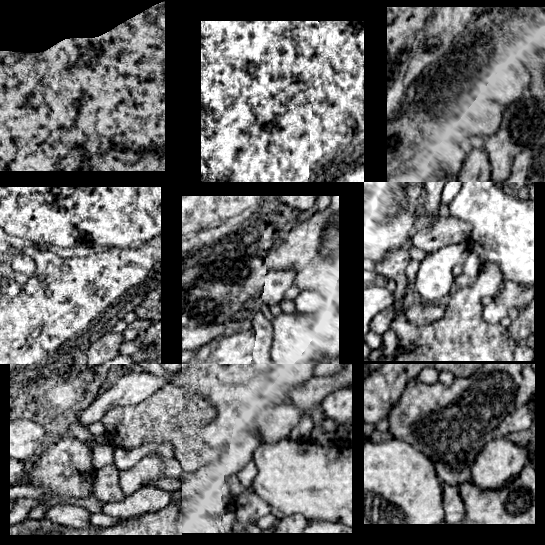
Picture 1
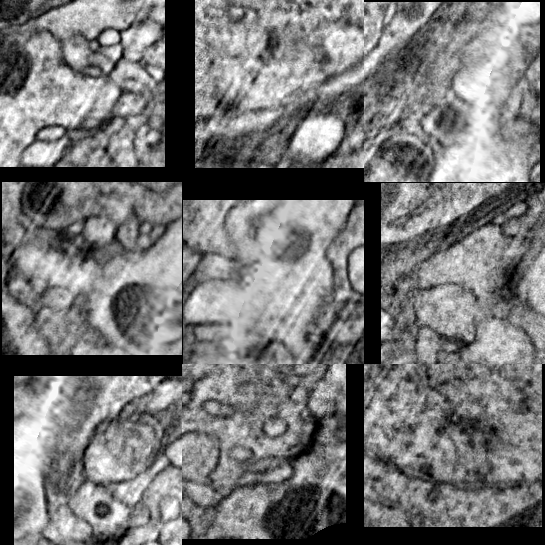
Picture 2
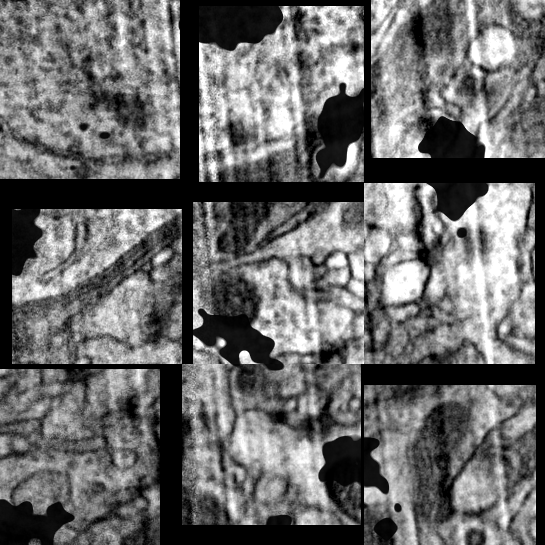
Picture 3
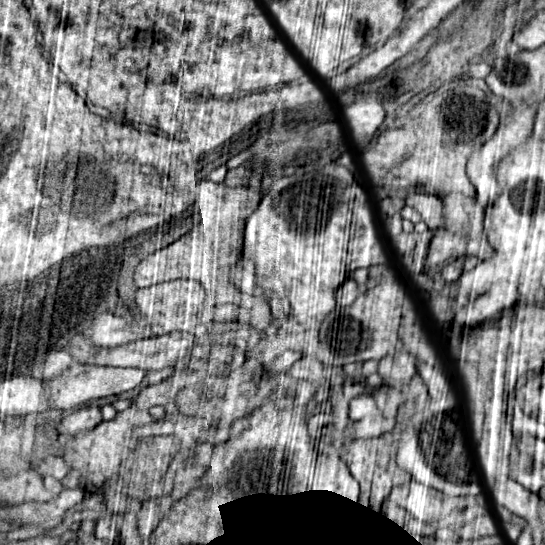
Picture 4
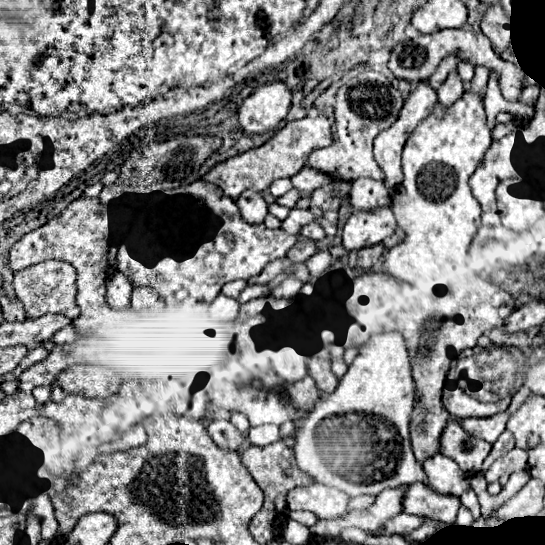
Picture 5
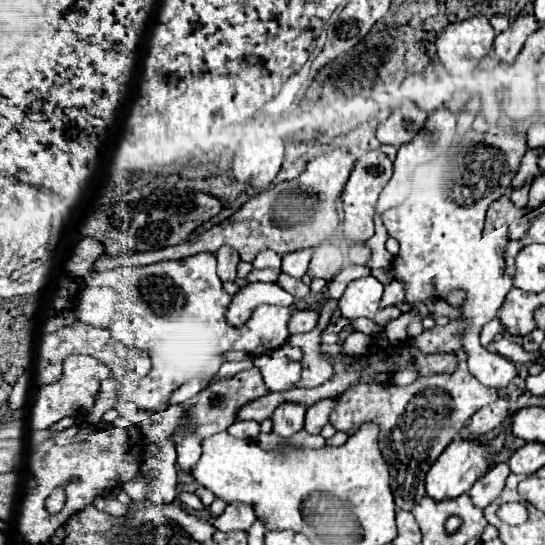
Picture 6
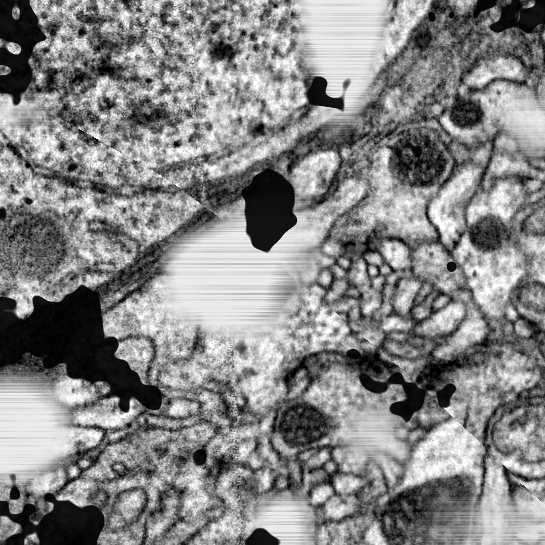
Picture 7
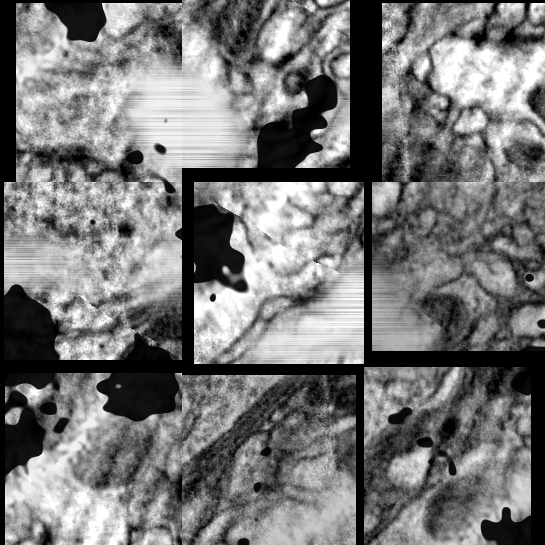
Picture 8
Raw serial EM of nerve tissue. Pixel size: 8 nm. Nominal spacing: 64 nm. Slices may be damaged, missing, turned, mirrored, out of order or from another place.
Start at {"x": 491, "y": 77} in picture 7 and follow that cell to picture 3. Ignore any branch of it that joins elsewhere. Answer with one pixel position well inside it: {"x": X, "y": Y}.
{"x": 496, "y": 47}

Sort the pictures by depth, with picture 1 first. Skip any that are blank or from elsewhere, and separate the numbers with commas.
1, 8, 6, 3, 2, 5, 4, 7

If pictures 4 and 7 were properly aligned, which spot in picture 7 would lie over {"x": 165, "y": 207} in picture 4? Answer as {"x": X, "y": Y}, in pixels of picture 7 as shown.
{"x": 114, "y": 263}

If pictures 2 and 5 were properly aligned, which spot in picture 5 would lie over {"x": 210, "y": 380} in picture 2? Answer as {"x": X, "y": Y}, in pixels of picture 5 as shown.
{"x": 38, "y": 366}

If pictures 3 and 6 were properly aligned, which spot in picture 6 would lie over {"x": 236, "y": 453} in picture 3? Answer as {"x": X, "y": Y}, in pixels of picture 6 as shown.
{"x": 204, "y": 475}

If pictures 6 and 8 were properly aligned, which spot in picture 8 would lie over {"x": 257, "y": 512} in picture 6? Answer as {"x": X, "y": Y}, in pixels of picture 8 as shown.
{"x": 491, "y": 110}

